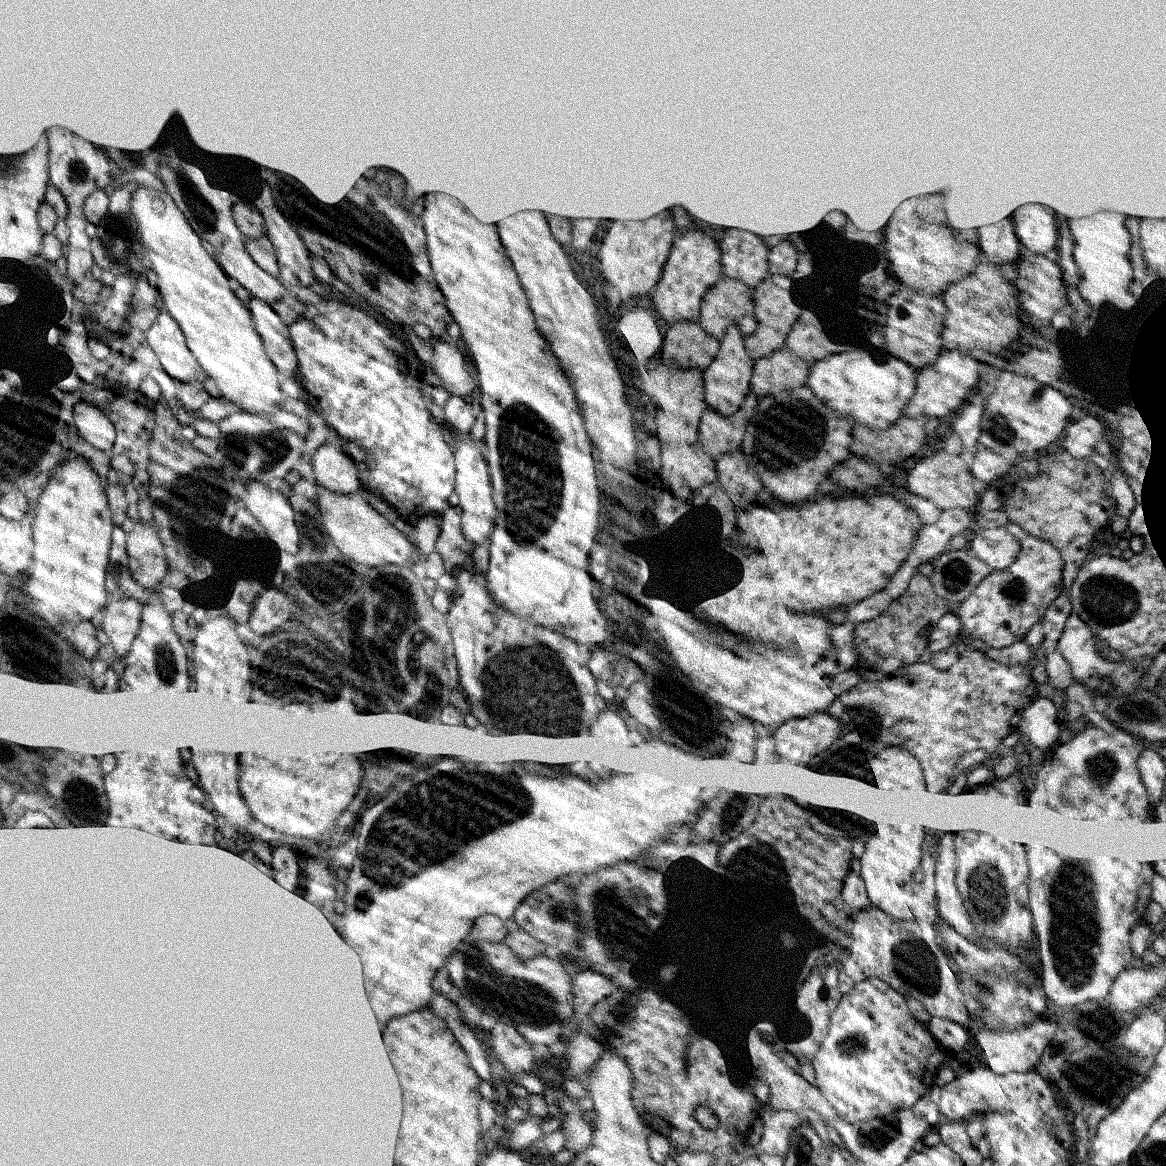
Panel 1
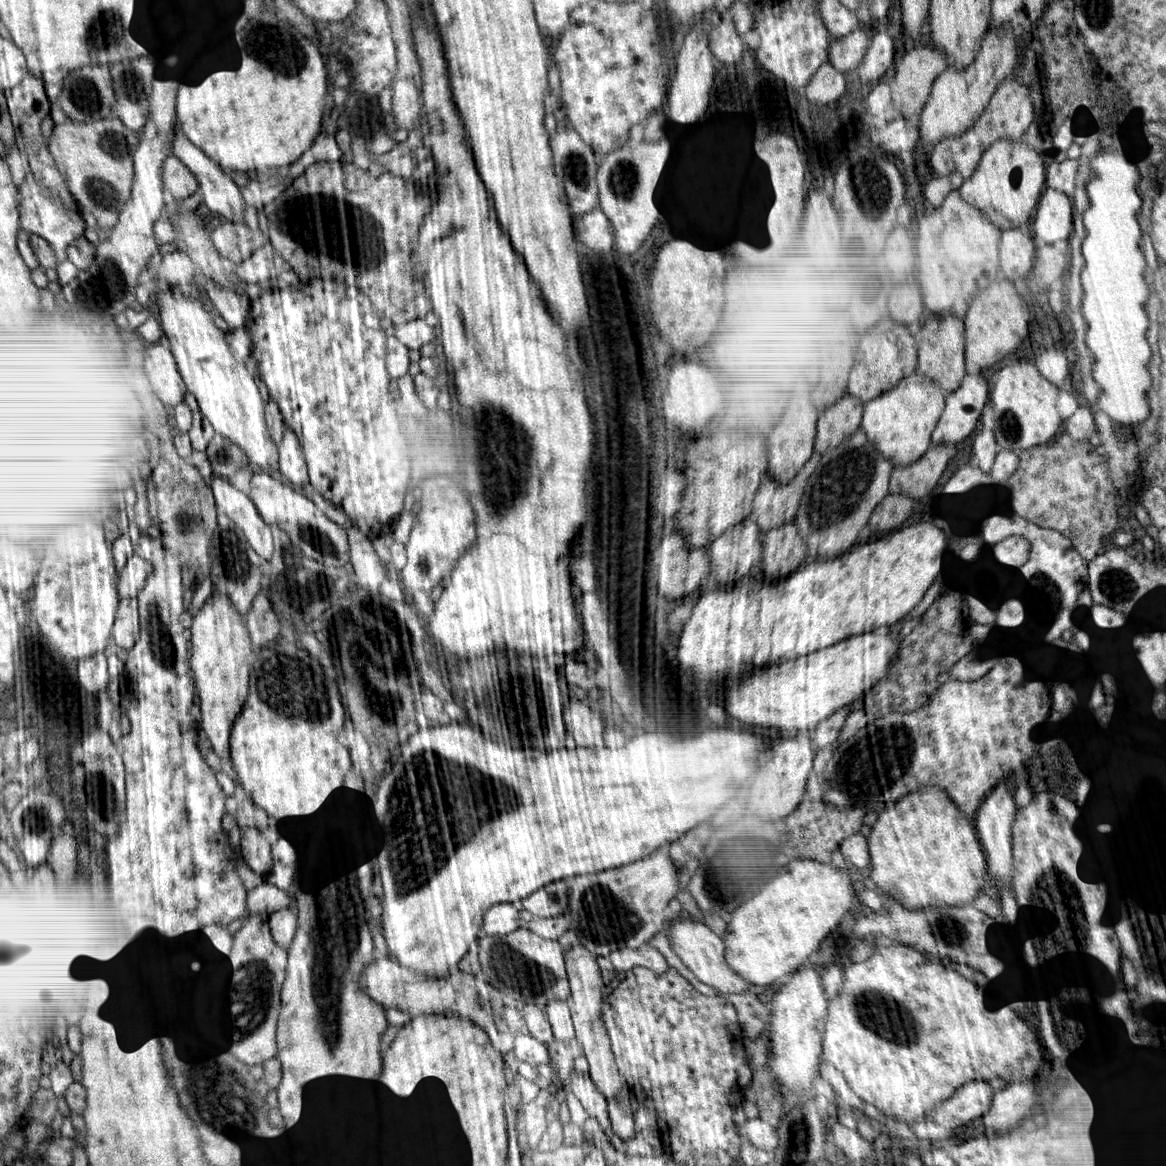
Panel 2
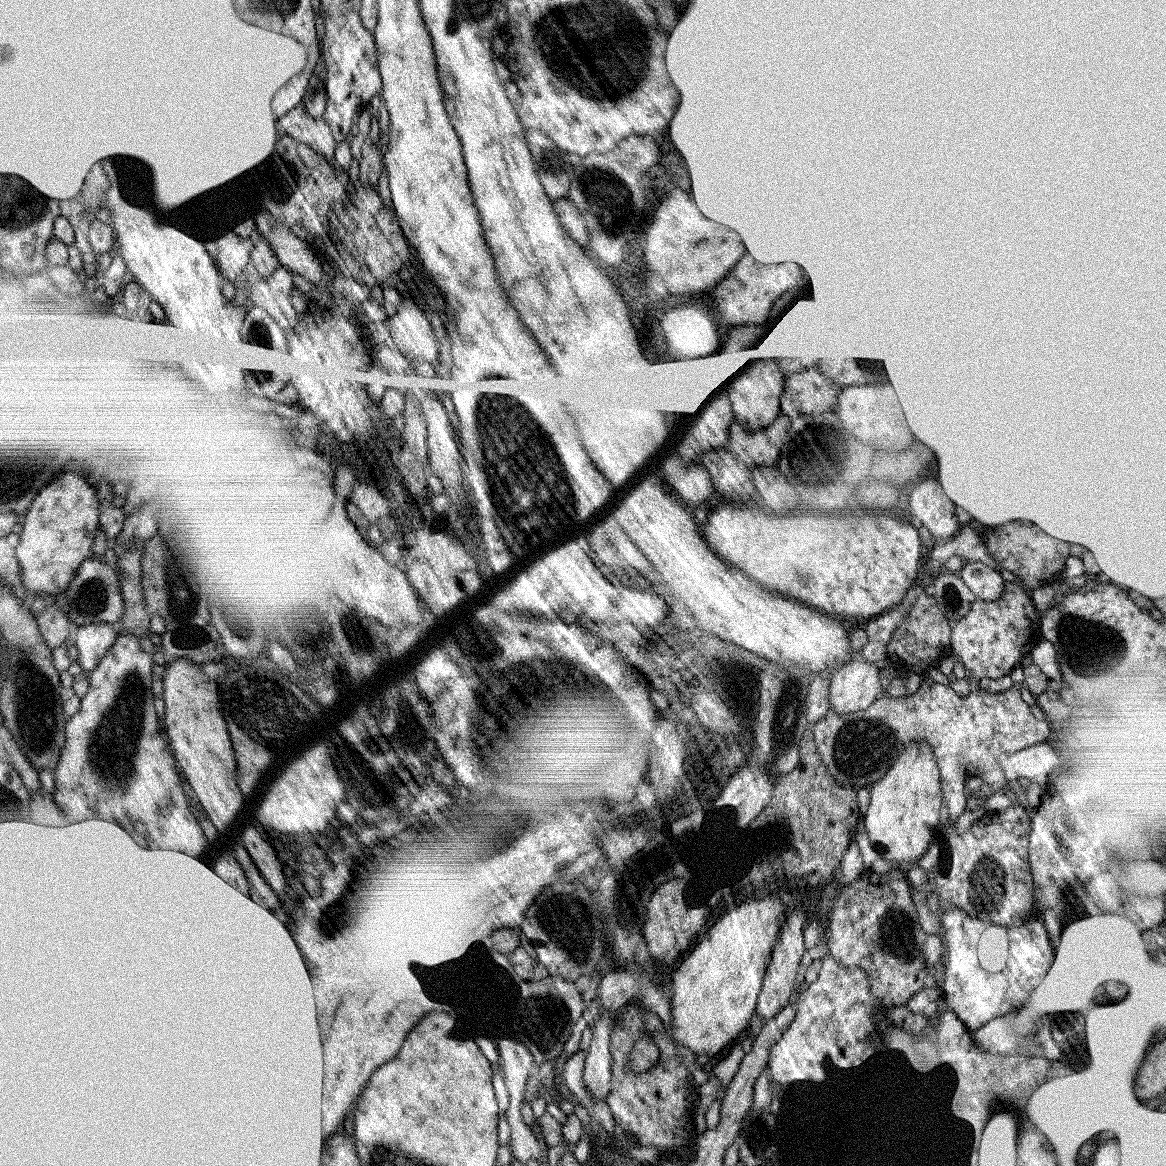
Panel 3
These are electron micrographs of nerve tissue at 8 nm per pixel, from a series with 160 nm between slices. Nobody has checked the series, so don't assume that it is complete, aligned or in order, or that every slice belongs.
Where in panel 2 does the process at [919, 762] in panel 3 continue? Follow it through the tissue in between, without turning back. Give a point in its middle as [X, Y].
[926, 855]

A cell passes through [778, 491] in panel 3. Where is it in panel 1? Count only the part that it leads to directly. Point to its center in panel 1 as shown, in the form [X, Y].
[739, 487]

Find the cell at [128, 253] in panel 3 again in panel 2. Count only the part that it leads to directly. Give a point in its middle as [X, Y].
[215, 367]

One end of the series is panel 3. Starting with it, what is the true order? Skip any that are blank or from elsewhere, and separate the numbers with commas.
3, 1, 2

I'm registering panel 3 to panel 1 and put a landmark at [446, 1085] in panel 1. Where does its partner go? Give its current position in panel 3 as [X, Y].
[469, 1098]

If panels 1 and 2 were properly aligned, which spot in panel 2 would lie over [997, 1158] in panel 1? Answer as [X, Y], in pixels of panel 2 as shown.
[1059, 1145]

